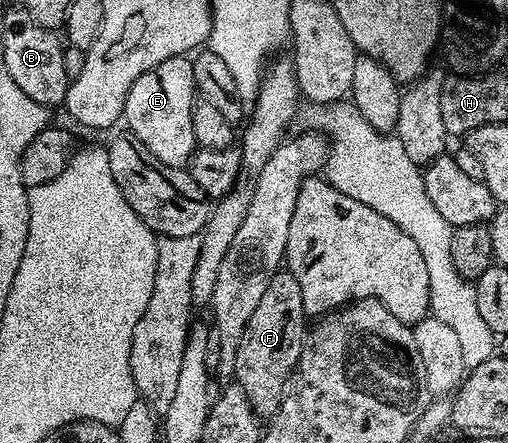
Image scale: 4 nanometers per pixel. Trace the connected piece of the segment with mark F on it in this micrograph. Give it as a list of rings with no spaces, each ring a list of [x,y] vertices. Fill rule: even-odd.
[[[288,270],[277,272],[263,293],[259,306],[255,306],[255,314],[251,314],[251,322],[247,322],[243,338],[239,338],[239,350],[235,350],[235,366],[231,373],[259,418],[268,418],[279,410],[282,398],[287,395],[285,383],[292,372],[294,375],[298,371],[306,335],[307,317],[299,282],[295,282]]]

